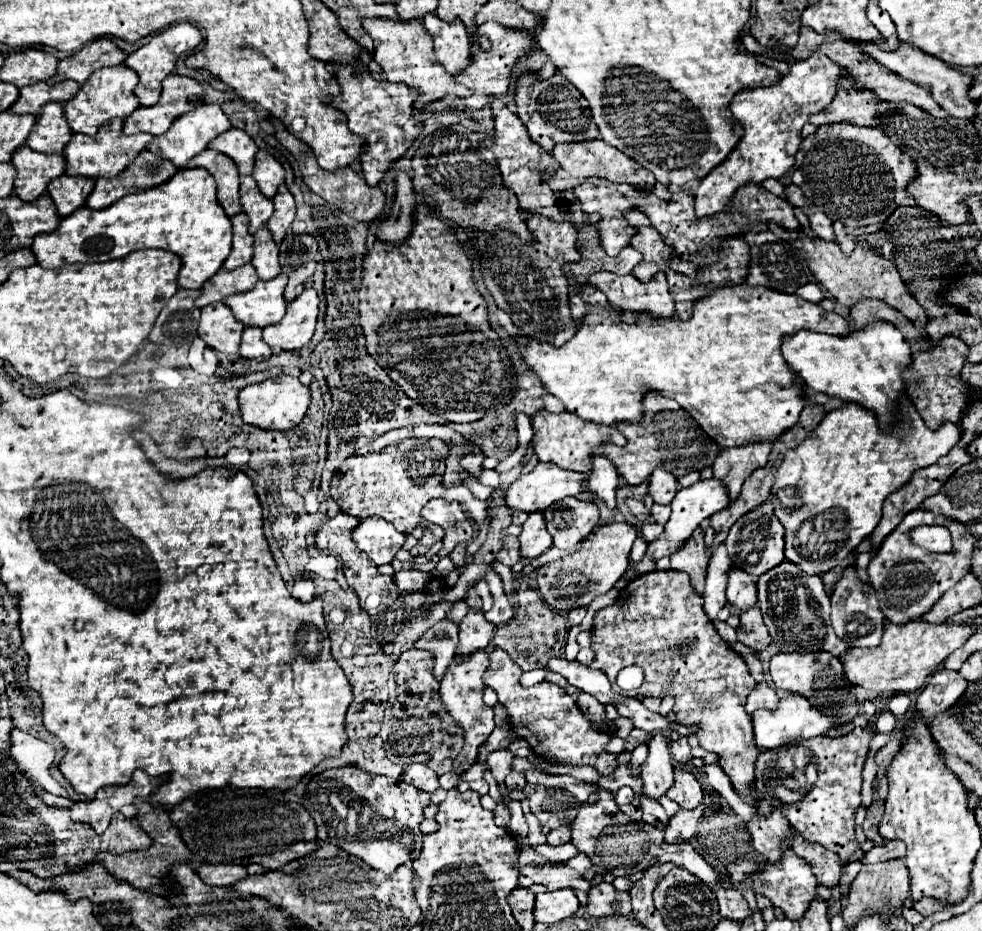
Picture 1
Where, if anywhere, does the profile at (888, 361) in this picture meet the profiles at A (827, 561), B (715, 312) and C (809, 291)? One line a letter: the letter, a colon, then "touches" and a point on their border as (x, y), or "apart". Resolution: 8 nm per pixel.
A: touches (874, 411)
B: touches (796, 333)
C: apart

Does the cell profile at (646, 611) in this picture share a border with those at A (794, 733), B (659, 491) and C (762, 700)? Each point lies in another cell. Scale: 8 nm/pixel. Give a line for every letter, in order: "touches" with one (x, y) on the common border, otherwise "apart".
A: touches (753, 732)
B: apart
C: touches (746, 701)

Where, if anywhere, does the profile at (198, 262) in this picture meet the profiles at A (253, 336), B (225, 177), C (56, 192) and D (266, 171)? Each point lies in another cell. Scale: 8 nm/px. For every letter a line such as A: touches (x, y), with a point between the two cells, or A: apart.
A: apart
B: touches (214, 186)
C: touches (73, 211)
D: apart

